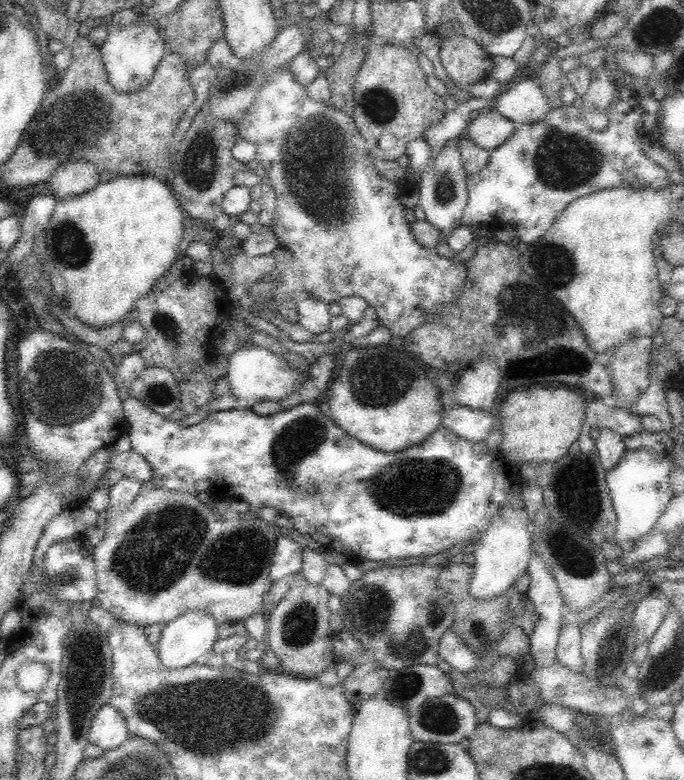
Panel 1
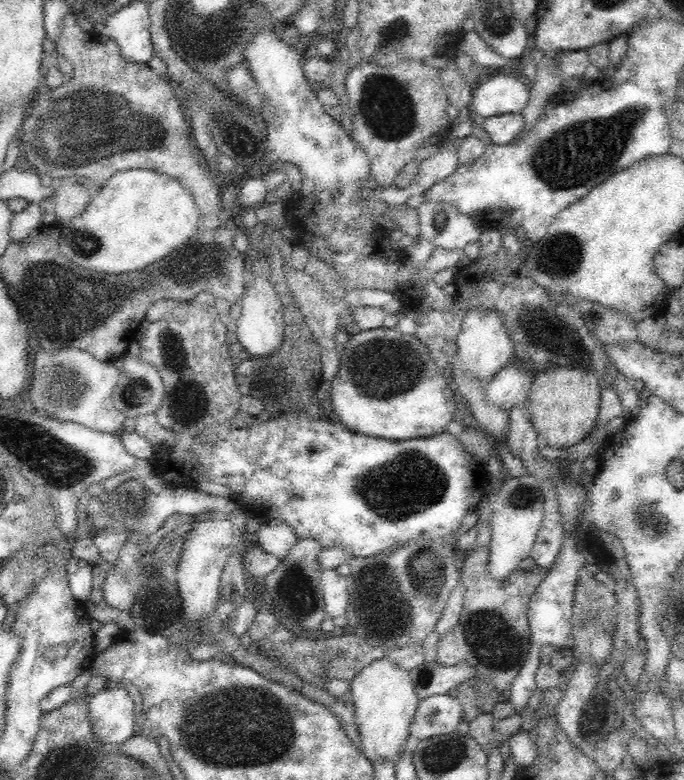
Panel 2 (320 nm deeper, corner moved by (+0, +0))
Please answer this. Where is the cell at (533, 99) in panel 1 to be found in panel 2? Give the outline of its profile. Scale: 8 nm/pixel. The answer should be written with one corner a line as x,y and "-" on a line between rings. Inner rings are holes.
520,74
518,76
496,75
486,82
479,82
472,89
468,113
472,115
498,116
521,112
528,104
531,84

